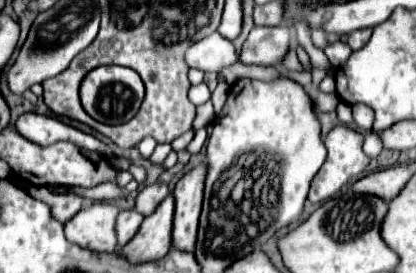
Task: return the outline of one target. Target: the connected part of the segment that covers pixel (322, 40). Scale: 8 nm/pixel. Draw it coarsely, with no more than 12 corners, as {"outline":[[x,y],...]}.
{"outline":[[312,29],[312,43],[318,49],[338,41],[338,35]]}

